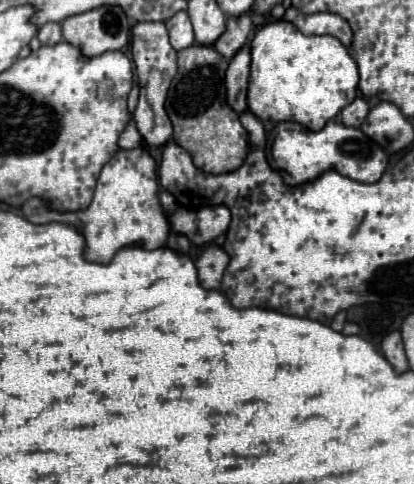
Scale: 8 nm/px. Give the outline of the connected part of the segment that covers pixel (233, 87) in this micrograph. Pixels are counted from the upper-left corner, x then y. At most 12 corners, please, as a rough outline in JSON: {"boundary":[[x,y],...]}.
{"boundary":[[250,48],[232,56],[226,70],[226,96],[230,108],[244,112]]}

